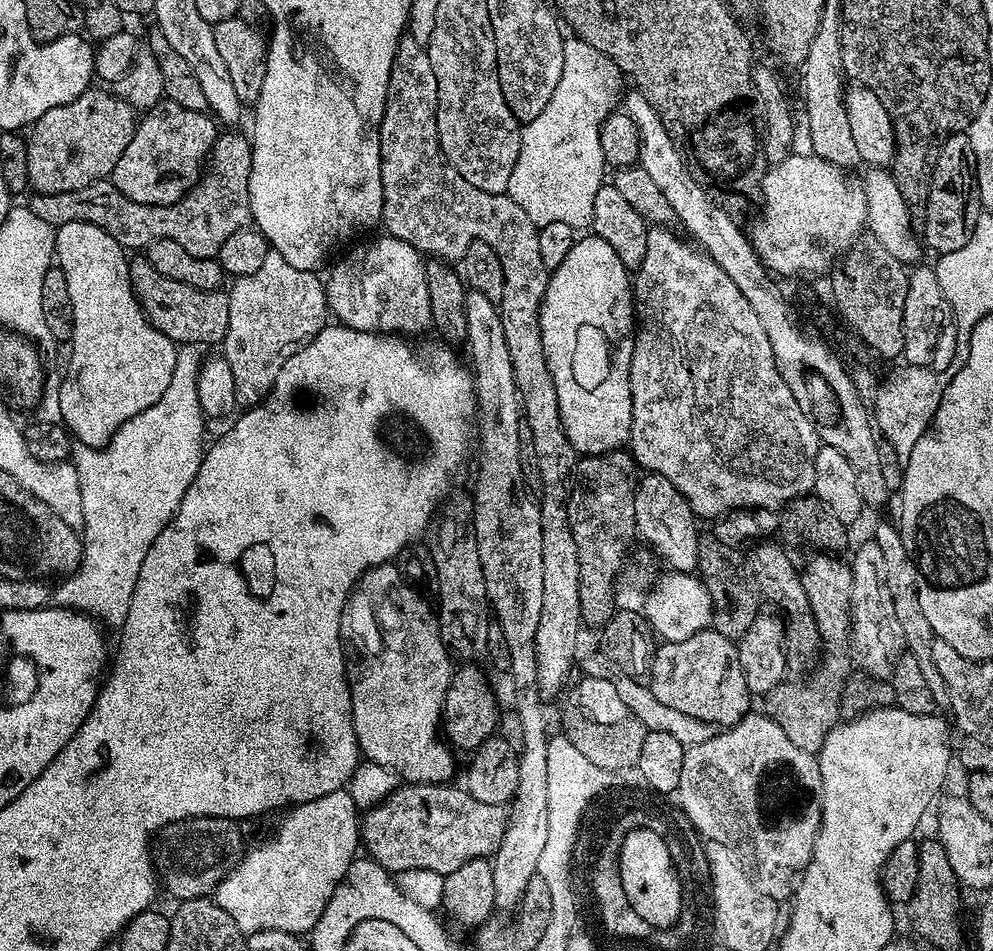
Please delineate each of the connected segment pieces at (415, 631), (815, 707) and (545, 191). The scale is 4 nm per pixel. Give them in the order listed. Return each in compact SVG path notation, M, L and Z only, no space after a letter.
M389 562L365 572L344 601L340 641L344 643L354 734L361 757L394 770L401 781L409 784L447 784L456 772L456 760L452 757L453 749L440 735L446 690L454 675L454 657L440 637L440 625L433 605L431 608L415 590L401 576L395 563Z
M816 554L800 572L802 590L806 590L810 610L816 619L822 653L815 668L803 677L801 684L783 682L766 696L767 715L782 726L786 738L798 750L819 754L826 734L841 719L842 686L853 675L852 653L848 651L848 634L851 626L852 565L847 559L839 560L836 554Z
M565 39L562 78L558 78L558 86L554 86L554 94L550 94L550 102L546 102L542 114L523 125L518 162L514 162L514 174L510 174L510 186L506 193L514 202L518 202L518 206L522 206L522 210L526 210L526 218L530 218L530 222L537 226L566 222L572 229L580 230L583 224L585 227L591 221L594 194L598 194L606 180L600 127L621 99L620 80L622 73L608 56L603 56L582 39Z

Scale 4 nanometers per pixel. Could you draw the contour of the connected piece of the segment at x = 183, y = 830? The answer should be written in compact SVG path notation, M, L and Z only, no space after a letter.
M204 816L196 824L168 824L155 837L152 850L152 867L156 869L159 883L176 896L177 901L193 900L199 896L208 898L218 887L218 866L234 848L243 853L246 848L241 825L227 816Z

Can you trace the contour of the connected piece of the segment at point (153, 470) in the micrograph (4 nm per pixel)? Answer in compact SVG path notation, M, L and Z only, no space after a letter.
M195 344L179 345L176 349L174 374L170 378L170 386L166 386L166 394L162 394L154 406L134 414L134 418L123 424L103 448L91 448L81 443L73 447L70 463L78 470L80 479L84 553L76 571L61 579L57 588L51 589L51 607L75 608L87 612L109 629L112 627L112 630L120 629L126 622L130 598L134 598L134 586L138 582L138 570L142 570L142 561L150 546L154 546L154 538L158 538L158 534L162 534L162 530L174 518L186 490L190 490L190 482L194 482L194 474L198 474L198 466L206 451L206 417L200 411L196 385L196 380L200 377L200 352L201 349Z

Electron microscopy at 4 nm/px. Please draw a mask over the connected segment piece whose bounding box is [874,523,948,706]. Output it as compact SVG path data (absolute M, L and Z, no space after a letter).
M895 523L878 525L874 541L882 548L883 561L886 562L887 585L890 586L891 601L894 602L894 611L898 614L899 625L903 629L907 651L914 658L918 658L922 675L926 678L926 683L930 686L930 694L934 694L937 705L947 705L946 684L942 682L942 674L938 674L938 666L934 666L934 650L932 649L934 633L930 622L926 622L926 614L922 614L922 610L918 606L916 567L911 554L906 550L904 539L900 536L899 527Z

